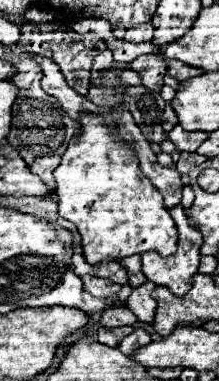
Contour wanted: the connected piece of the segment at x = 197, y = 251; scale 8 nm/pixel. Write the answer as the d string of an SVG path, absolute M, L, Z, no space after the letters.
M177 205L171 209L171 217L175 219L177 223L177 229L179 229L179 249L175 255L171 257L161 257L159 253L155 251L149 251L149 253L143 253L141 259L143 259L143 273L145 277L155 283L155 285L163 285L163 287L169 287L175 295L183 297L191 285L193 285L193 275L197 273L199 269L199 259L201 259L201 245L203 245L203 237L199 235L197 229L193 229L183 213L183 207Z

